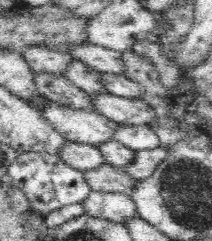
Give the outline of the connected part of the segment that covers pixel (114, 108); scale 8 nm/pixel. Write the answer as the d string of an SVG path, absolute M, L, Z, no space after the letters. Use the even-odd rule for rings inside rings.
M96 92L90 96L93 109L118 124L149 125L154 119L157 120L159 110L138 98L112 95L108 92Z

